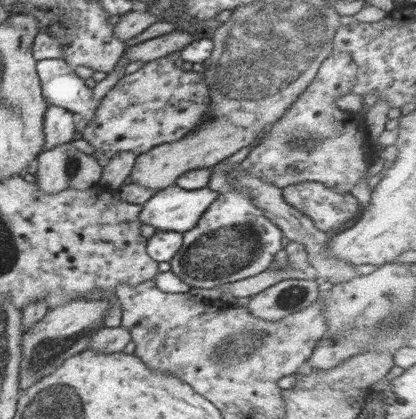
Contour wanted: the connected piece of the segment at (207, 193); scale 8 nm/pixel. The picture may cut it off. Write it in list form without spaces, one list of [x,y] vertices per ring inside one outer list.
[[[175,184],[158,190],[143,204],[138,215],[142,223],[150,224],[159,231],[184,233],[197,224],[219,195],[209,186],[185,190]]]

